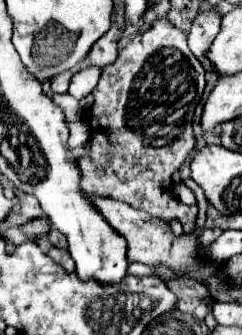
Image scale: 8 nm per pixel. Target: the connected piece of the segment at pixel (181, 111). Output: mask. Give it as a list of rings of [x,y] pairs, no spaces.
[[[159,18],[149,30],[137,34],[119,54],[119,60],[101,72],[99,84],[93,90],[95,102],[83,114],[83,122],[89,126],[91,152],[77,158],[81,172],[81,190],[87,194],[109,196],[131,204],[133,208],[155,214],[157,218],[171,220],[195,220],[195,206],[189,210],[173,194],[173,172],[179,170],[183,160],[195,146],[191,116],[195,104],[201,100],[205,88],[205,68],[193,56],[187,44],[187,34],[175,28],[169,20]]]

